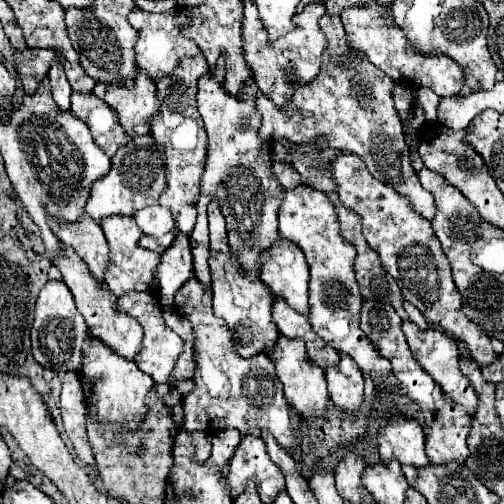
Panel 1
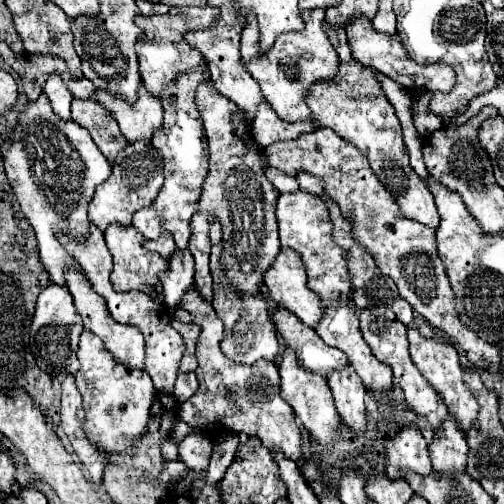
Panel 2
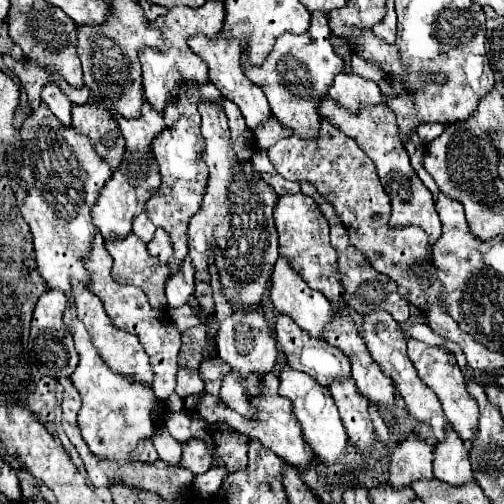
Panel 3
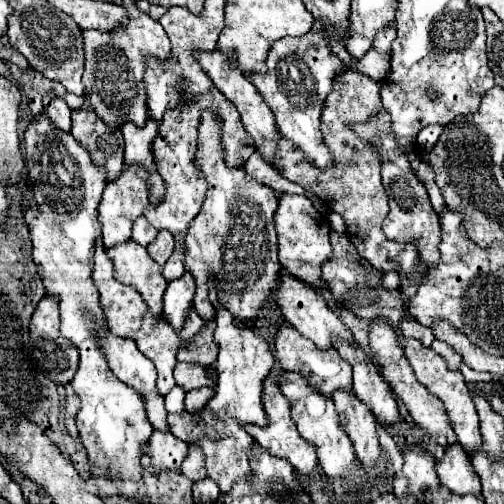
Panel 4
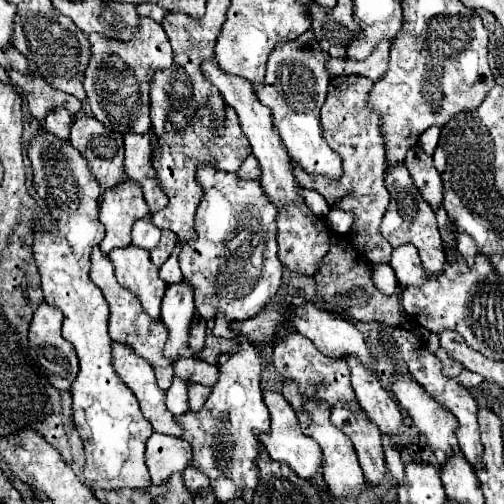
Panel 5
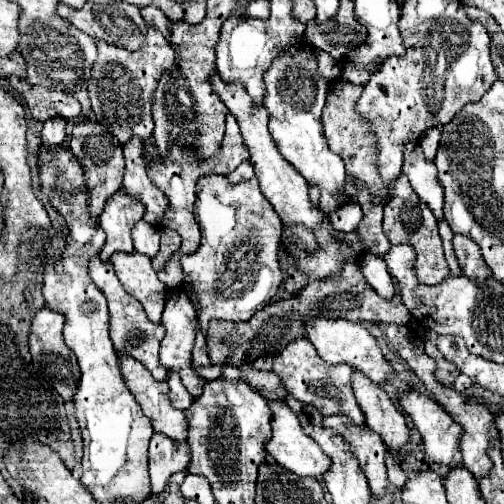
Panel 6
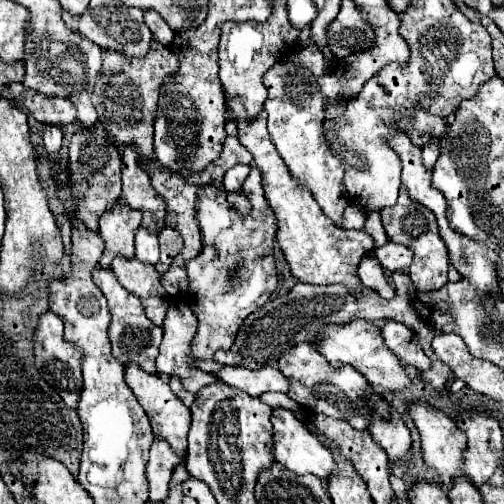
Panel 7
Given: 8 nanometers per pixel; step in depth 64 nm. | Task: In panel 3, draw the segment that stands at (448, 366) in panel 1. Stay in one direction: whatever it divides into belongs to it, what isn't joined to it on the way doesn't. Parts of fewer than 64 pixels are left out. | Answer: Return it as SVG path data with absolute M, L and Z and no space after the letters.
M408 340L408 358L412 360L420 380L430 390L434 390L434 394L440 398L440 402L444 406L444 414L446 414L448 422L452 424L454 432L466 444L470 444L470 440L478 434L478 406L476 406L476 400L466 392L466 378L462 376L454 354L450 354L438 346L426 346L420 340Z

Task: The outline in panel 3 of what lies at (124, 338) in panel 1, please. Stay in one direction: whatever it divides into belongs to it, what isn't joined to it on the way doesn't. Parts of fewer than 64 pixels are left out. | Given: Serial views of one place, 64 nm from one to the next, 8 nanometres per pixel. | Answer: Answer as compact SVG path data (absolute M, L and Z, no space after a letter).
M72 284L72 288L74 288L78 316L80 316L82 324L88 328L88 332L92 336L92 344L98 350L98 354L104 358L104 362L112 368L112 372L116 372L116 374L120 374L132 382L146 384L148 388L152 388L154 370L152 370L152 364L150 364L146 352L140 348L140 342L136 340L136 336L120 332L118 328L114 328L112 322L108 320L106 312L104 312L104 308L102 308L102 304L100 304L100 298L96 298L90 290L86 290L82 284Z

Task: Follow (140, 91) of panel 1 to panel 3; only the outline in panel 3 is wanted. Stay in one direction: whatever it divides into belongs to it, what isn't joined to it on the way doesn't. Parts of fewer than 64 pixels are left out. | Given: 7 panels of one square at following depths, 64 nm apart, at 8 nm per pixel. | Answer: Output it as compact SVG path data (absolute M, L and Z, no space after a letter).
M144 102L140 120L120 120L120 118L116 120L118 120L120 132L124 134L128 152L140 152L140 154L150 152L152 140L164 128L162 116L158 112L152 112L152 108L148 108L148 102Z

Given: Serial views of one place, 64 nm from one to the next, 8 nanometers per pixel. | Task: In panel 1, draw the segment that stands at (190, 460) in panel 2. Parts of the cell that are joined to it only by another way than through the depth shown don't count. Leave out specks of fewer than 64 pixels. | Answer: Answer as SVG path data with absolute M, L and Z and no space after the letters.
M196 430L196 432L190 432L190 438L192 438L192 444L194 444L194 462L204 464L210 458L210 450L212 450L210 436L206 432Z

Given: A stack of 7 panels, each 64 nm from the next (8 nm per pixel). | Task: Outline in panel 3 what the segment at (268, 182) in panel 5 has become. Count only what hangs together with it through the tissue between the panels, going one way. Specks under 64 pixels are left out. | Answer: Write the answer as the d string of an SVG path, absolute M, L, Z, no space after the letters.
M220 34L214 36L212 40L204 40L204 36L192 38L192 40L188 40L188 44L190 44L192 52L198 54L208 64L210 82L222 92L224 98L232 100L240 108L240 112L242 112L242 116L246 120L246 126L252 132L256 132L262 124L266 124L270 120L272 112L268 108L268 100L266 100L264 92L260 92L260 88L256 88L256 84L252 84L242 72L242 66L240 66L240 54L242 54L240 52L240 44L224 44L224 40L220 40Z

